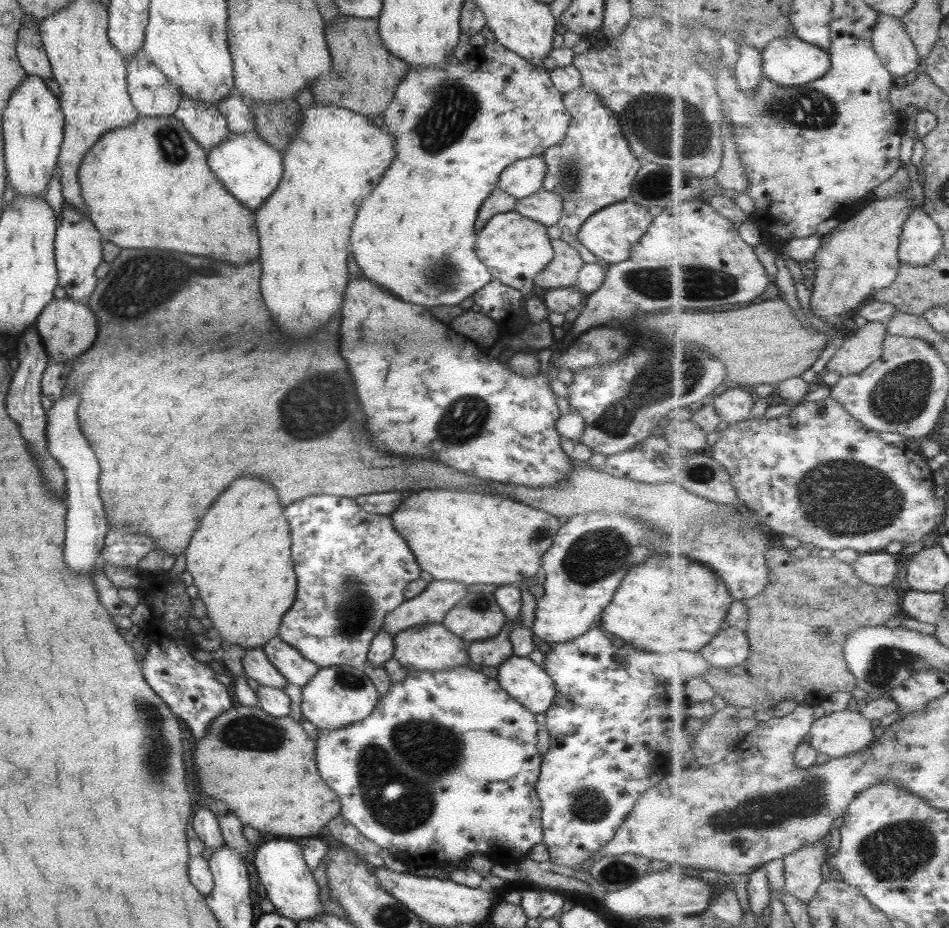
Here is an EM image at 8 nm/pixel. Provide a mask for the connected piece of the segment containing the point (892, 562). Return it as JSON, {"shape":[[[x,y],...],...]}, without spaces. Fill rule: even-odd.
{"shape":[[[886,552],[860,553],[852,565],[859,578],[873,586],[881,587],[896,583],[899,560],[897,555]]]}

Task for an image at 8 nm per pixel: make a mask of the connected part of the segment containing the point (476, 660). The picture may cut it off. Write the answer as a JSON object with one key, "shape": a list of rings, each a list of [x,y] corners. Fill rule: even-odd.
{"shape":[[[506,621],[497,636],[468,643],[466,648],[468,660],[479,666],[493,668],[507,661],[512,656],[511,643],[507,639],[509,629],[511,629],[511,624]]]}

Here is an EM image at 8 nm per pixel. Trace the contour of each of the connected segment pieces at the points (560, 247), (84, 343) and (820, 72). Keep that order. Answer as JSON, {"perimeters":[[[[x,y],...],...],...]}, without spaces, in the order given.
{"perimeters":[[[[550,239],[550,246],[554,253],[552,260],[533,279],[535,289],[543,292],[548,289],[574,287],[578,270],[584,262],[561,239]]],[[[67,296],[60,299],[52,297],[41,309],[34,325],[48,354],[49,363],[55,364],[64,360],[68,364],[71,357],[85,352],[95,340],[97,332],[97,321],[85,306],[85,300],[74,301]]],[[[797,36],[776,38],[767,48],[761,50],[761,55],[765,76],[786,87],[801,86],[823,78],[823,75],[830,71],[832,63],[828,50]]]]}

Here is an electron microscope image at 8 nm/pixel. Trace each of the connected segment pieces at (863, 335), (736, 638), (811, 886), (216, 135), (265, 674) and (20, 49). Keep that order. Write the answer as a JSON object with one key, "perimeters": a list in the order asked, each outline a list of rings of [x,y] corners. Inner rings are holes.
{"perimeters":[[[[871,322],[871,324],[867,324],[865,328],[861,327],[859,332],[857,331],[850,337],[844,339],[843,344],[828,361],[827,369],[836,371],[840,376],[863,372],[870,364],[882,358],[884,342],[887,335],[888,326],[886,323],[879,324],[879,322]]],[[[729,626],[709,645],[705,645],[699,655],[710,667],[719,670],[743,665],[751,657],[749,640],[745,631]]],[[[828,838],[806,845],[784,860],[784,891],[796,896],[806,905],[813,901],[824,883],[821,864],[827,862]]],[[[185,95],[179,98],[172,116],[181,122],[181,126],[205,152],[225,140],[229,132],[225,118],[214,106],[207,106],[207,103],[194,101]]],[[[261,648],[243,651],[241,667],[246,677],[252,678],[259,685],[283,689],[286,680],[269,663]]],[[[38,25],[22,26],[16,36],[16,57],[26,74],[53,79],[51,67],[43,50]]]]}

